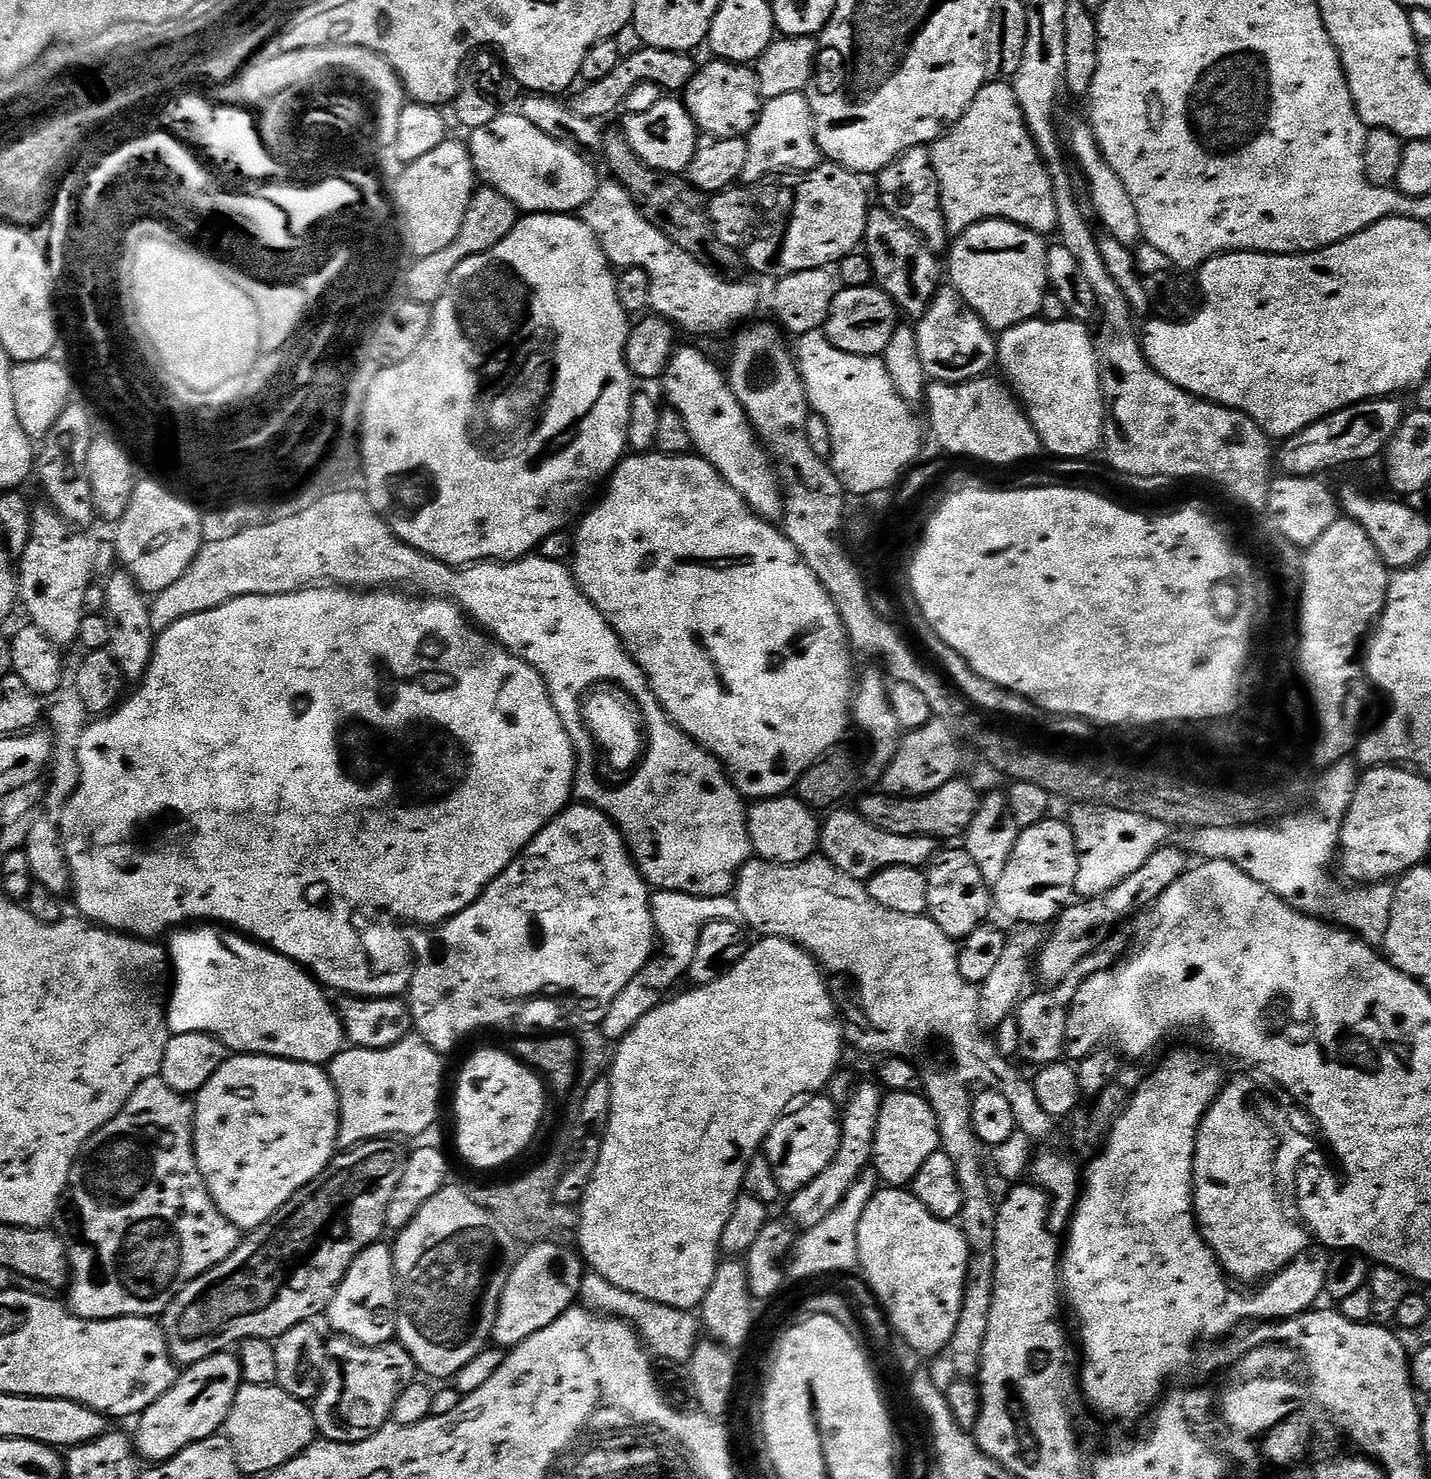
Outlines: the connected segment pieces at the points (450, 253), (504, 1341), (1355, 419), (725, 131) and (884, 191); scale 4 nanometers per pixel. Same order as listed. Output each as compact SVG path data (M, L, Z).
M480 186L473 191L470 206L466 210L466 218L462 218L462 230L458 230L458 238L446 246L446 250L438 250L438 254L421 256L413 259L412 269L408 272L408 292L411 299L420 304L435 306L447 290L450 278L466 258L474 258L483 252L489 252L510 230L514 230L518 219L518 209L506 194L487 186Z
M545 1238L533 1243L528 1253L521 1255L512 1268L510 1278L506 1282L506 1290L502 1292L498 1318L494 1322L491 1343L501 1344L504 1350L511 1350L519 1346L530 1334L538 1334L538 1330L546 1330L550 1322L562 1318L566 1310L577 1303L584 1287L586 1264L575 1247L567 1248L564 1244L555 1244L552 1238Z
M1391 397L1364 401L1312 423L1310 427L1283 441L1276 454L1279 469L1288 476L1315 477L1336 466L1364 462L1374 457L1377 459L1406 415L1398 401L1399 399Z
M715 58L709 59L709 61L709 64L701 63L697 67L694 78L690 78L690 82L684 88L682 99L686 110L692 115L697 129L705 137L713 140L745 139L750 134L750 130L754 130L762 107L760 81L757 74L746 64L735 64L729 60L718 60Z
M927 147L911 148L910 151L902 153L897 160L890 162L890 166L881 170L875 180L876 188L880 191L879 207L883 211L906 222L906 226L910 226L910 230L920 235L922 242L931 252L944 254L949 251L950 233L942 210L940 187L932 165L932 154Z

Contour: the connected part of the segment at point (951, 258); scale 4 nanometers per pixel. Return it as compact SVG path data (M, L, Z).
M984 220L981 224L970 226L965 232L959 233L951 245L950 251L946 256L946 272L952 275L951 287L967 302L970 307L979 314L984 320L984 325L992 329L993 333L999 334L1008 328L1018 326L1027 320L1034 320L1040 316L1040 307L1044 301L1046 293L1049 291L1048 275L1046 274L1046 258L1048 257L1049 245L1044 244L1045 237L1038 232L1032 232L1029 228L1023 228L1017 224L1011 224L1008 220Z

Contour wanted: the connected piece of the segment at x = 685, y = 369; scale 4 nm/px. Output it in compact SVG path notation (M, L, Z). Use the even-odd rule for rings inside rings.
M680 346L672 353L672 359L664 370L662 383L664 383L664 396L668 399L667 407L678 410L678 414L682 414L686 427L690 430L693 449L712 463L716 473L748 503L748 507L761 520L779 521L784 514L785 493L782 491L777 469L756 433L752 431L752 426L748 423L748 415L742 410L734 390L729 386L727 375L722 371L721 365L719 368L706 353L699 352L696 348Z

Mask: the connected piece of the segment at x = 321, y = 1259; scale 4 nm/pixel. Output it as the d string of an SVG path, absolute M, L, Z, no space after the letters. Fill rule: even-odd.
M392 1138L368 1140L365 1144L360 1144L356 1148L349 1148L333 1156L332 1161L326 1166L326 1170L322 1174L318 1174L318 1178L314 1182L310 1182L305 1188L298 1190L298 1194L294 1194L294 1198L290 1198L290 1202L286 1202L286 1206L278 1209L261 1228L251 1229L241 1239L238 1250L234 1250L234 1254L230 1254L230 1258L226 1258L226 1262L218 1262L218 1266L214 1266L210 1270L206 1270L206 1274L194 1278L194 1282L190 1282L176 1295L174 1302L170 1302L170 1306L164 1311L162 1327L164 1337L168 1339L168 1348L177 1365L197 1364L214 1354L227 1352L233 1346L246 1340L275 1341L276 1337L286 1334L286 1330L290 1330L299 1324L315 1321L317 1319L315 1316L323 1317L327 1313L330 1302L334 1298L338 1286L346 1278L354 1258L358 1258L358 1254L362 1254L362 1250L366 1250L372 1244L377 1243L383 1237L380 1235L385 1235L386 1208L390 1206L390 1198L394 1198L394 1190L398 1190L398 1182L402 1182L402 1174L406 1170L406 1162L408 1161L406 1152L403 1152L396 1144L399 1143Z

